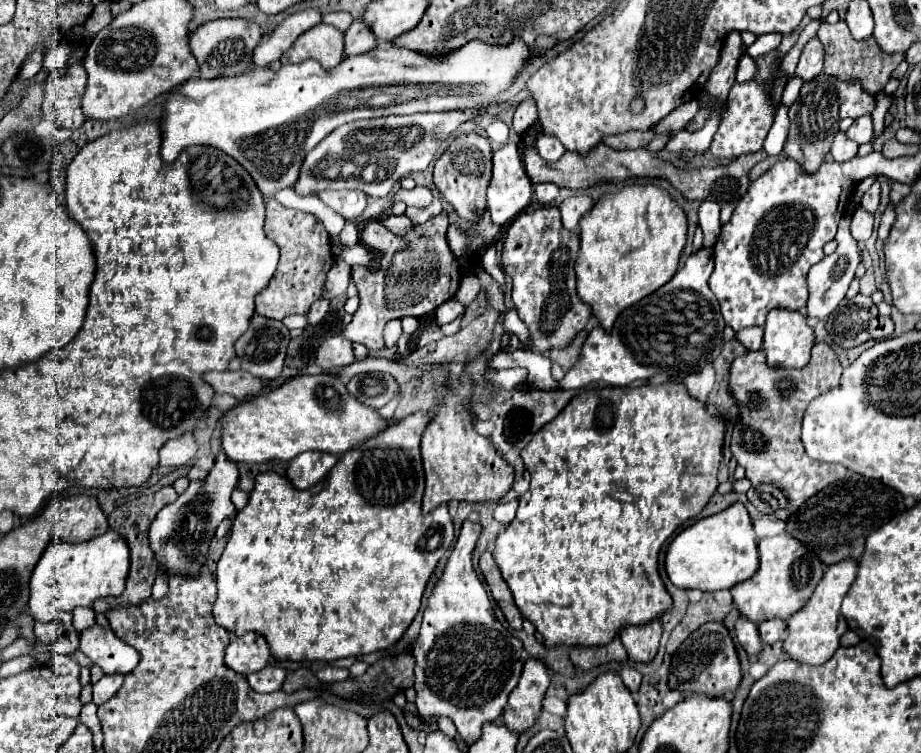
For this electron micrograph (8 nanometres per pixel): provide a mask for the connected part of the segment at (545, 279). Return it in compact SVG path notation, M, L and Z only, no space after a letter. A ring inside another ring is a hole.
M556 205L540 207L532 213L524 211L518 215L518 219L508 227L506 231L506 243L502 251L502 263L506 273L512 277L514 289L512 289L512 301L516 305L518 317L528 325L532 333L532 351L550 351L566 347L578 331L584 329L586 321L590 319L592 311L586 303L580 301L576 293L576 275L574 275L574 261L578 255L578 233L568 231L560 221L560 211Z

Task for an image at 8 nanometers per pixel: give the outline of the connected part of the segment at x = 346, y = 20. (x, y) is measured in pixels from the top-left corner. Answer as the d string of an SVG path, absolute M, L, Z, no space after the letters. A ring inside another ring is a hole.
M340 11L340 13L326 13L322 21L334 25L334 27L340 29L340 31L346 31L346 29L350 27L350 23L352 23L352 15L346 13L346 11Z

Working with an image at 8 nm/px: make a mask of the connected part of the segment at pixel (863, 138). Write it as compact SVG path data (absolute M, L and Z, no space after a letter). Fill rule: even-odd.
M864 115L864 117L854 119L854 123L852 123L850 129L848 129L848 137L850 137L852 141L856 141L858 145L872 141L872 137L874 137L872 117L870 117L870 115Z

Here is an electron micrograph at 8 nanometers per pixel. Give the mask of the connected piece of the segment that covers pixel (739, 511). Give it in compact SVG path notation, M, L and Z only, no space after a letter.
M742 503L704 517L680 531L666 549L666 575L680 589L718 591L750 579L758 571L758 541L752 519Z

